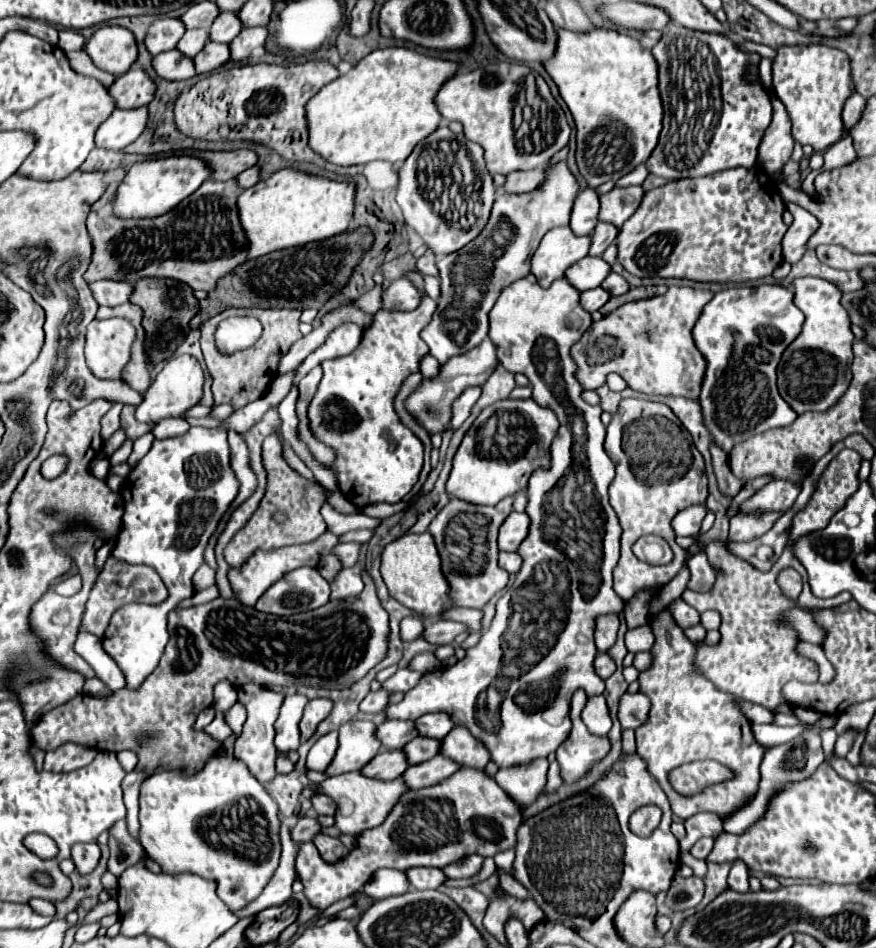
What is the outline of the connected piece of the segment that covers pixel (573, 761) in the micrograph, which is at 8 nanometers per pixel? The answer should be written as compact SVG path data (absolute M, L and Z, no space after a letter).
M578 689L572 695L572 703L570 703L572 731L568 739L556 751L556 761L560 765L560 777L564 779L566 785L572 785L578 779L586 777L590 769L610 753L610 739L592 735L580 719L586 699L588 697L582 689Z

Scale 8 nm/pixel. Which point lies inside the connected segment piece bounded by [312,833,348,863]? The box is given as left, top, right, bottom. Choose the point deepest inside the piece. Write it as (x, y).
(331, 849)

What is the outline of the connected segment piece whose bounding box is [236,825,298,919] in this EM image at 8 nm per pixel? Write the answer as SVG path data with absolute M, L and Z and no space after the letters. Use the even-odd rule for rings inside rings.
M282 825L282 829L280 829L280 839L282 839L282 857L280 857L280 865L278 865L274 877L264 887L264 891L258 899L254 899L252 903L248 903L246 907L236 911L238 919L254 917L258 911L268 909L268 907L278 907L292 897L292 883L296 879L294 859L296 859L298 851L290 839L290 829L286 825Z

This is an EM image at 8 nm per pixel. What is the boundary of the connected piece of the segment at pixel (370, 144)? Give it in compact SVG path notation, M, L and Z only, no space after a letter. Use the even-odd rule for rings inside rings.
M388 47L376 49L366 55L356 67L352 67L346 75L340 75L326 87L322 87L308 103L306 103L306 121L308 121L308 145L314 153L324 157L326 161L350 167L350 165L366 165L370 161L388 161L392 165L400 165L414 145L422 141L430 131L434 131L440 123L438 109L434 105L434 95L438 87L458 69L452 61L442 61L434 57L420 55L412 49Z

